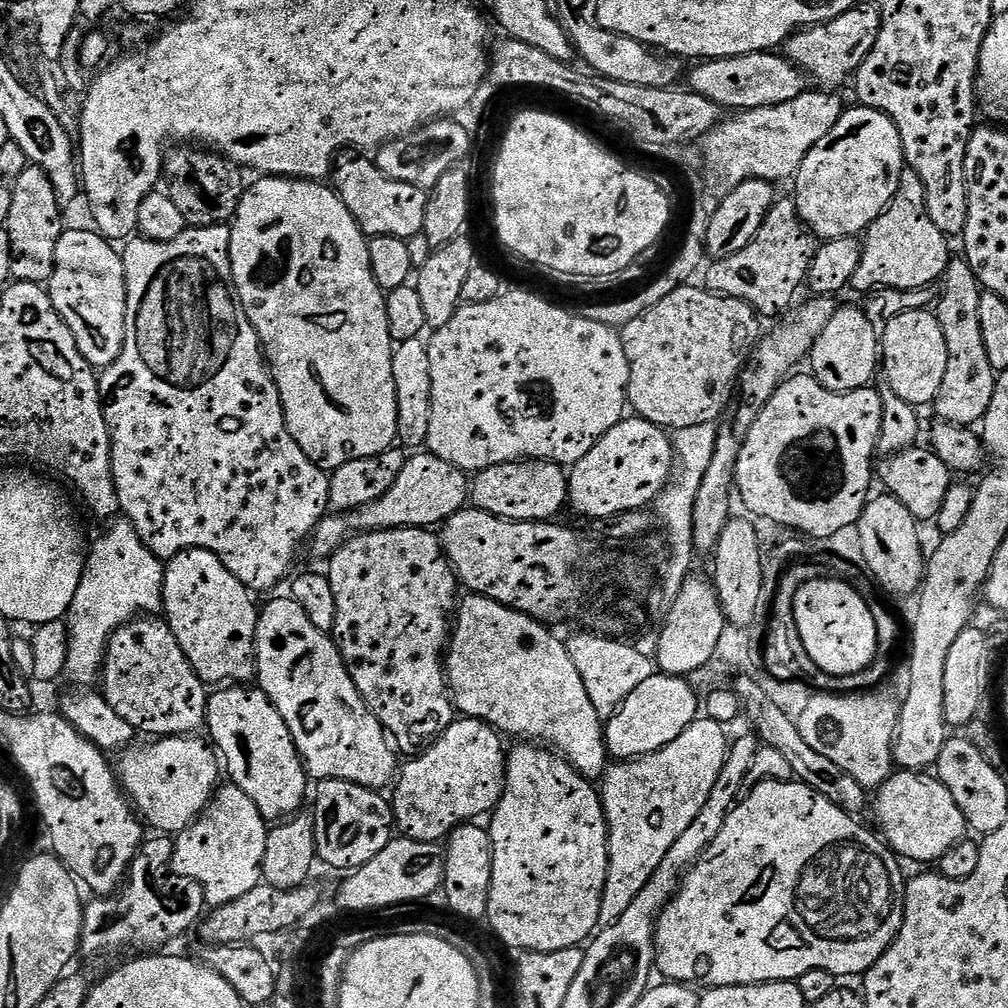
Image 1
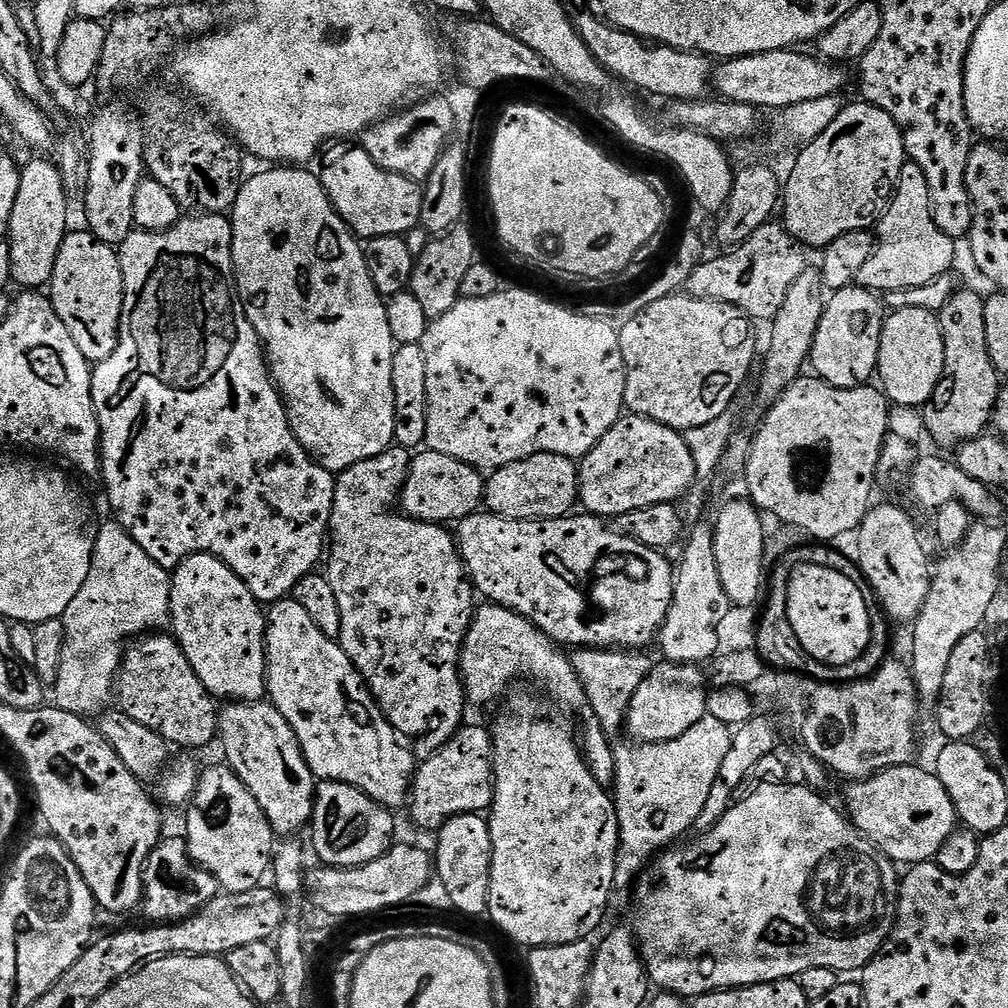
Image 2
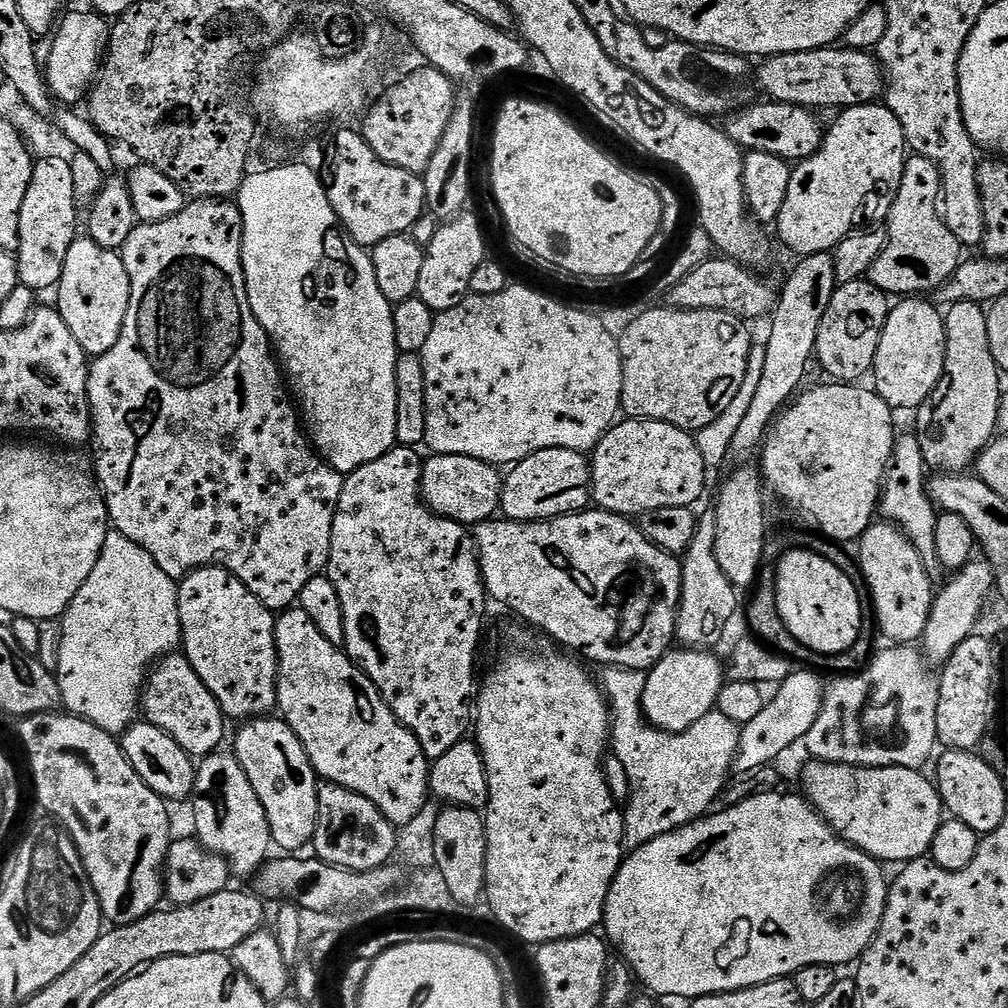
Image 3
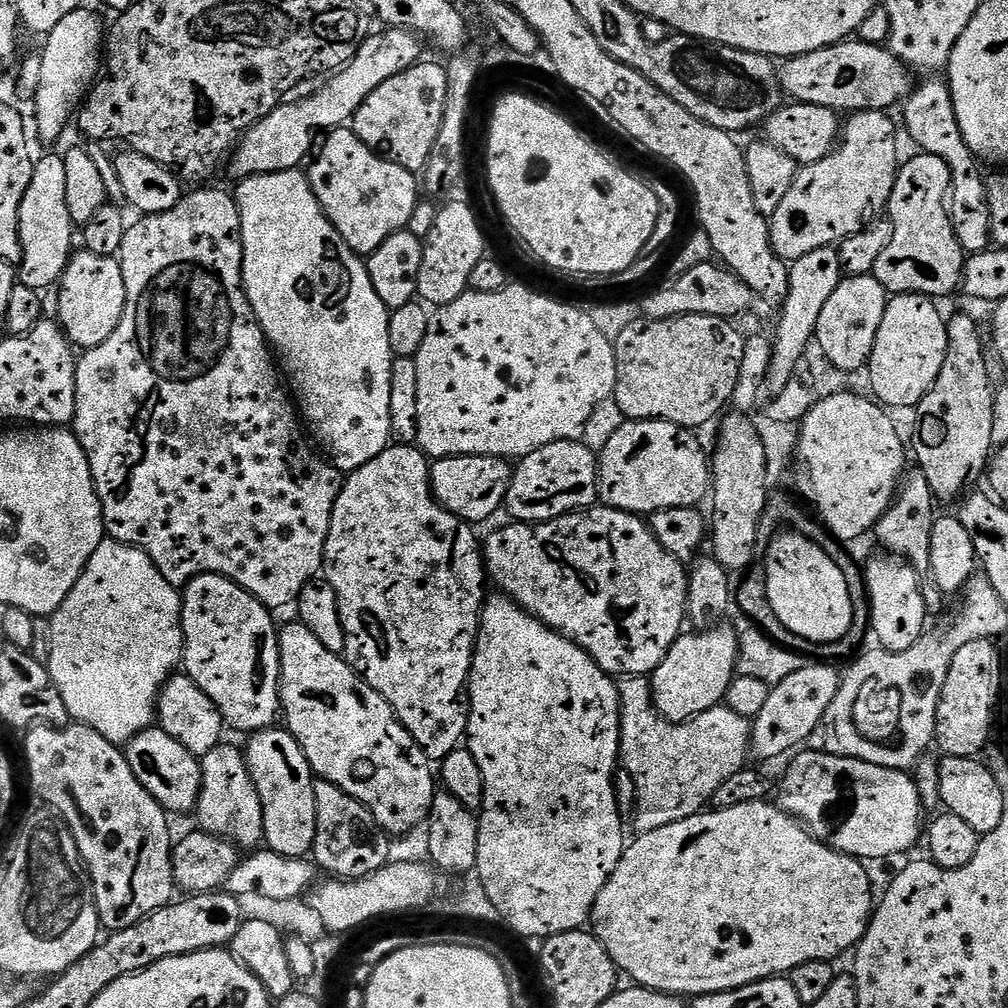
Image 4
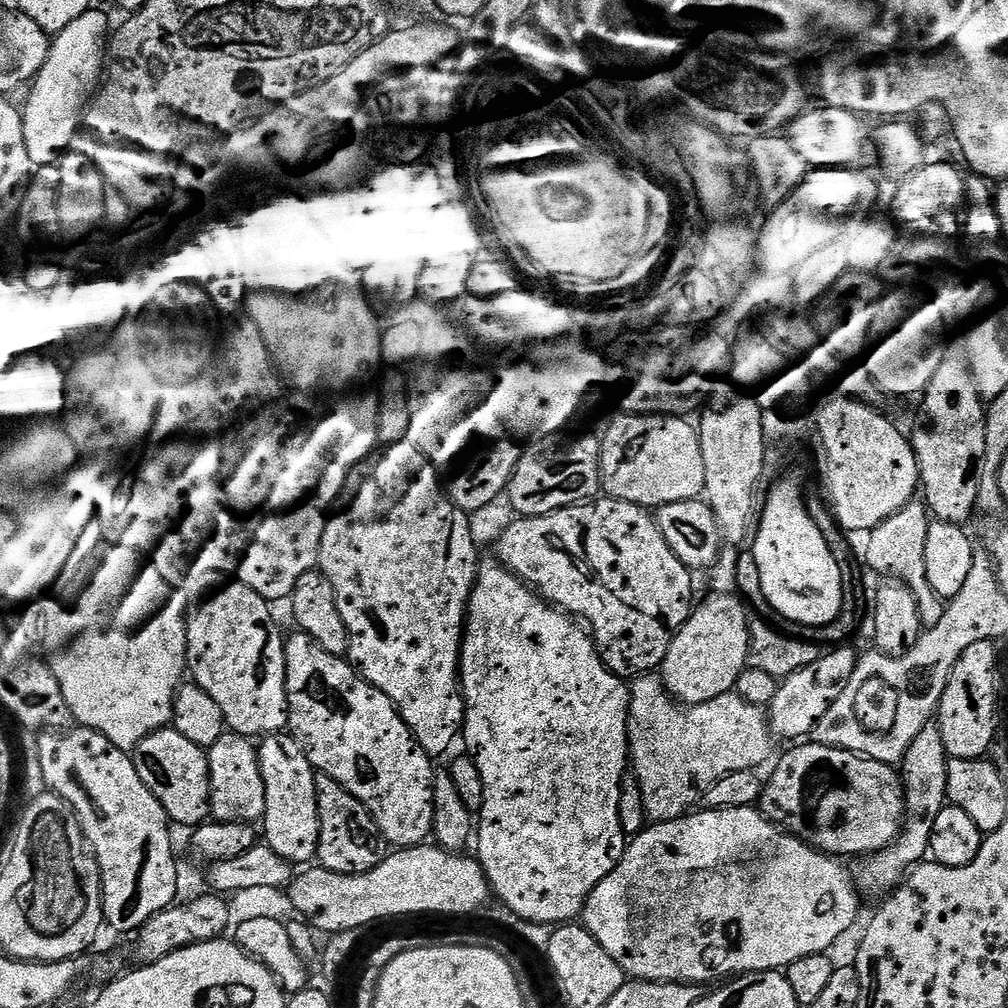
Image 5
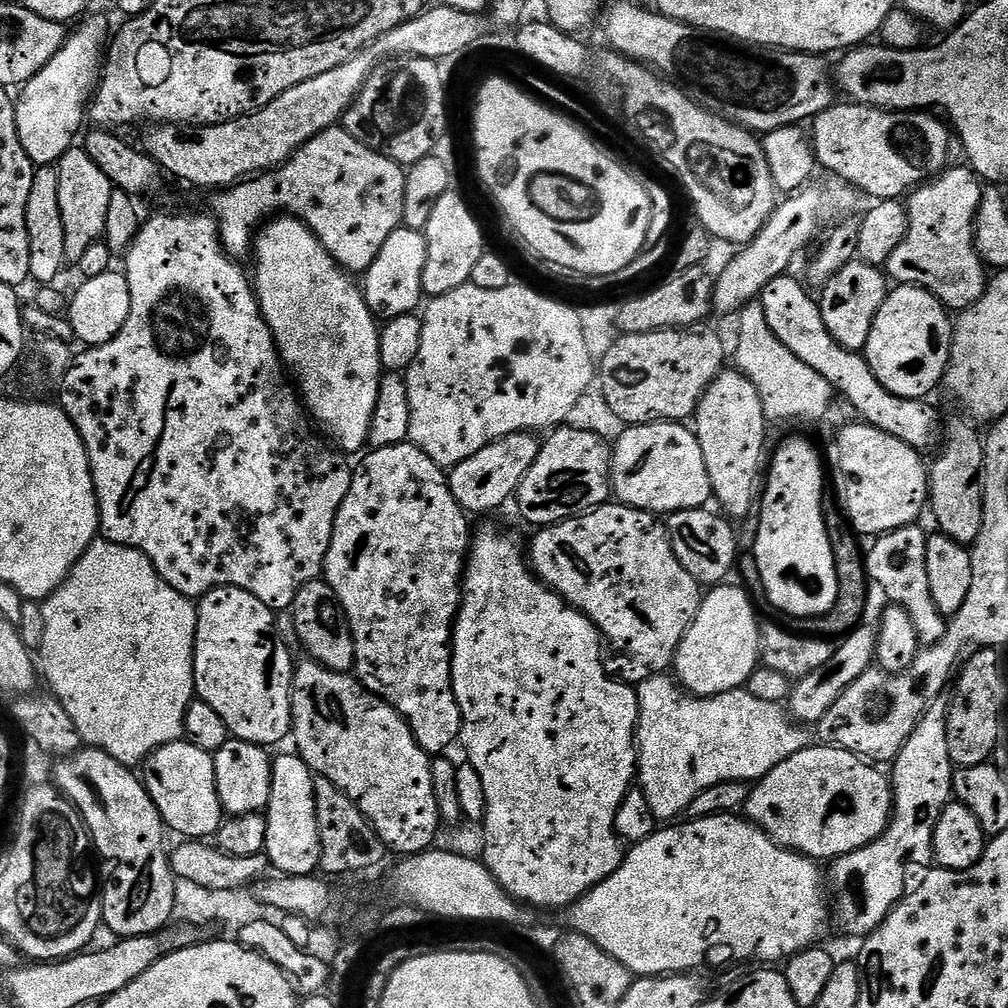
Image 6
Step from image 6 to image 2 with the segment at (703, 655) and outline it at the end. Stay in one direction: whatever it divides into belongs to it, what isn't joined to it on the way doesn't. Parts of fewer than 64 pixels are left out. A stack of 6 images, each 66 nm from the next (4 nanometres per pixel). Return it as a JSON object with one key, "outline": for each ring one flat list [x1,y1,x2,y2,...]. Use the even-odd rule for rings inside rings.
{"outline":[[660,662,660,665,640,685,635,685,632,702,628,706,626,732,634,736,635,741,647,744,670,742,674,738,686,734,686,730,690,730,690,726,697,724,708,711,709,689,705,687,705,684,705,673,697,665]]}

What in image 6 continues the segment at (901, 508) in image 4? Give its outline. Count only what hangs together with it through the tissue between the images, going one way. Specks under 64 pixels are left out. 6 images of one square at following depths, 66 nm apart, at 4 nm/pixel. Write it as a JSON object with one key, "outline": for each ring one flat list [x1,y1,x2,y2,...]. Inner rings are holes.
{"outline":[[919,523,908,524,905,528,875,537,871,541,872,549,866,552,866,567,869,581,884,591,888,602,906,609,910,614,910,622,914,622,914,634,918,634,921,645,925,646,938,642,946,634,949,617,938,610,938,605,930,595,930,578,926,575,926,542,929,533,923,532,920,527]]}

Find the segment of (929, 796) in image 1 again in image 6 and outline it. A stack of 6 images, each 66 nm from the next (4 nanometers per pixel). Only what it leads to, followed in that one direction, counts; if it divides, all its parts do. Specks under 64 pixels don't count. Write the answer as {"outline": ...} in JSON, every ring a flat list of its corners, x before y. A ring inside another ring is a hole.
{"outline":[[817,746,818,748,801,747,786,762,778,762,766,775,751,785,748,800,745,802,742,812,751,824,756,824,776,844,783,848,789,848,792,852,798,852,801,856,807,856,809,860,817,862,831,862,837,856,845,856,862,846,866,846,871,840,877,840,884,833,888,821,892,819,892,781,887,775,879,772,879,767,873,766,867,759,863,759,846,749,829,746]]}

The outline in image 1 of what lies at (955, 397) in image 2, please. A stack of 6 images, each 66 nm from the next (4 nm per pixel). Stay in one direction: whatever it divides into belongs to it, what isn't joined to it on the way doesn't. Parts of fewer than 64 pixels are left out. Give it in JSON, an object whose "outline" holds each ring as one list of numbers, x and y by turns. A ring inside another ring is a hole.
{"outline":[[963,258,949,259,948,269,944,271,942,285,944,289,938,292,938,299,934,304,934,311,938,318,938,326,942,326,942,334,946,338,946,378,942,378,942,386,938,390,934,401,934,409,941,421,946,424,961,426,976,426,981,423,990,410,990,398,994,398,994,386,998,373,990,366,990,358,986,354,986,346,982,339,982,321,978,314,980,301,980,281,976,279,974,270]]}

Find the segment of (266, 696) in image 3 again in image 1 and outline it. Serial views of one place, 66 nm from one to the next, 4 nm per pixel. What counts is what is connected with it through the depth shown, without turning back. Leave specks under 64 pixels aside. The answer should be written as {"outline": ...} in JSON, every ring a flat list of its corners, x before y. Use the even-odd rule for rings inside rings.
{"outline":[[192,548,167,561,162,612,174,630,174,638,178,638,178,646,182,646,190,666,194,666,205,685,228,686,233,682,248,682,255,677,256,627,260,613,258,604,252,600,255,600,253,593,242,586,242,582,238,582,238,578,234,578,234,574,230,574,230,570,226,570,224,563,210,550]]}

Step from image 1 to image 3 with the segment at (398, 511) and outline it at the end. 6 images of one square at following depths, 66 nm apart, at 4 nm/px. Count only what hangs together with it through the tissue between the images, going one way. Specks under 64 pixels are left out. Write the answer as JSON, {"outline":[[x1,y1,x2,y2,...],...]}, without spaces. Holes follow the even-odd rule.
{"outline":[[458,454,429,455,420,469,420,495,431,512,465,526,475,526,497,515,500,506,502,472,495,464]]}

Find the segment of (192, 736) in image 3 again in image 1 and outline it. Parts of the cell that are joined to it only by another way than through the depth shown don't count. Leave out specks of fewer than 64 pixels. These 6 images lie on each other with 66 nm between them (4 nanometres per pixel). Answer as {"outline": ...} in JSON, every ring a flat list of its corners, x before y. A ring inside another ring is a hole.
{"outline":[[137,618,118,629,108,642,103,680,106,702,137,733,149,732,152,738,190,736,205,727,209,689,190,666,167,619]]}

